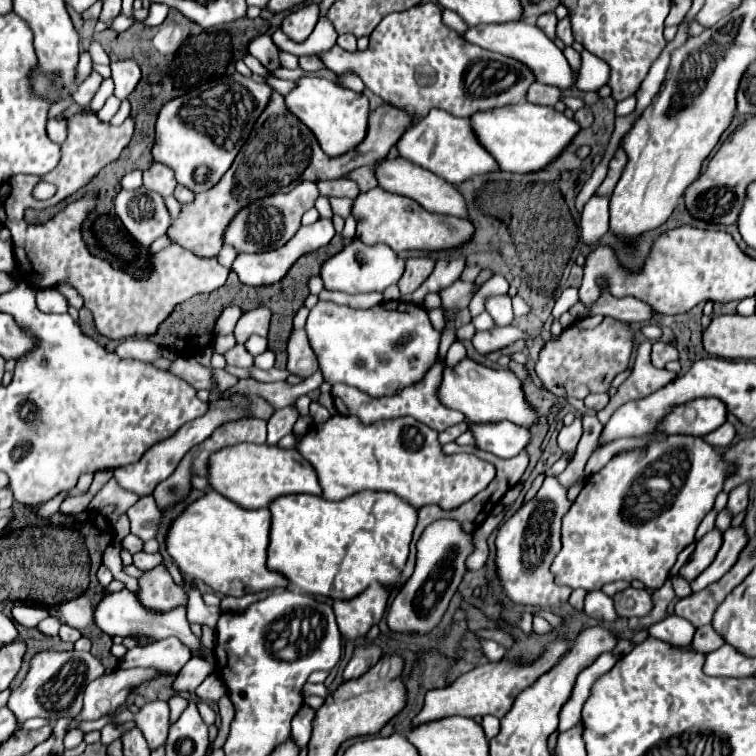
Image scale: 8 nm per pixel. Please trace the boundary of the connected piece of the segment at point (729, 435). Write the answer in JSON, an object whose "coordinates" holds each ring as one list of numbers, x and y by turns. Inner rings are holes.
{"coordinates":[[723,423,719,429,705,435,703,441,707,441,709,445,713,445,717,449,727,449,733,443,733,437,735,437,735,427,731,423]]}

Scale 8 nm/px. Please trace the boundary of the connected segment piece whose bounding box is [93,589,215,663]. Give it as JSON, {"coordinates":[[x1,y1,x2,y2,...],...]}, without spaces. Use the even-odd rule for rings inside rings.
{"coordinates":[[123,589,119,593,113,593,113,595,107,595,99,601,97,609,95,609,95,625,107,633,107,635,121,635,121,637,127,637,131,633,143,633,143,635,151,635,155,639,167,639,167,637,177,637,179,641,183,641,195,655,207,659,209,663,215,663,215,657,213,653,209,655,203,655,201,653,201,643,199,639,191,633,189,629,189,621,185,617,185,607,177,607,175,611,167,611,163,615,157,615,157,613,145,613,145,607,141,607,141,603,135,599,135,595,129,591,129,589]]}

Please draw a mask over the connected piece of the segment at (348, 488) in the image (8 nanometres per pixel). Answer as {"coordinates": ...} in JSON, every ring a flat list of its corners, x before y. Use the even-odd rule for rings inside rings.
{"coordinates":[[335,413,313,429,307,435,295,435,295,449,313,465,323,497,329,501,371,489,391,491,413,507,435,503,443,509,455,509,483,491,495,477,495,467,475,455,443,455,437,431,413,417,365,425,353,415]]}

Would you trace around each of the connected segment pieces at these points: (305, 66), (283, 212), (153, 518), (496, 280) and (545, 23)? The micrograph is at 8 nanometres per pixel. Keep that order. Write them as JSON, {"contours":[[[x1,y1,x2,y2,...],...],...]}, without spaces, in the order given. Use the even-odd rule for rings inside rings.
{"contours":[[[305,55,305,57,299,57,299,69,307,71,307,73,315,73,315,71,323,69,323,63,319,63,319,57]],[[301,181,287,193,267,195,257,199,235,213,231,223,223,233,223,245,235,247,237,253,263,253,283,247,301,227,301,215,315,205,319,197,317,185,313,181]],[[151,495,141,497,135,505,127,509,127,517,131,521,131,533,139,535,139,539,149,541,155,537,155,527,161,519,159,509,155,507,155,499]],[[495,275,487,283,491,283,491,295,495,295,495,293,501,295,501,293,507,293,507,289,509,289,509,283,503,275]],[[547,13,547,15,541,15,541,17,537,19,537,27,539,27,549,39,553,39,553,41,555,41,555,25,557,25,555,13]]]}

